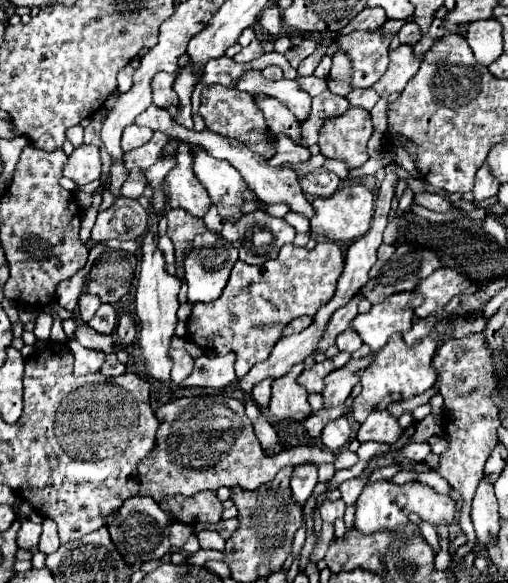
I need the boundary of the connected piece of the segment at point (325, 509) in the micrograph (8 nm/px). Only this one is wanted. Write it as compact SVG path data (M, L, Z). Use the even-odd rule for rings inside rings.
M338 499L338 501L326 501L320 507L322 521L326 521L326 523L334 523L336 519L342 519L344 511L346 511L346 505L344 505L342 499Z

